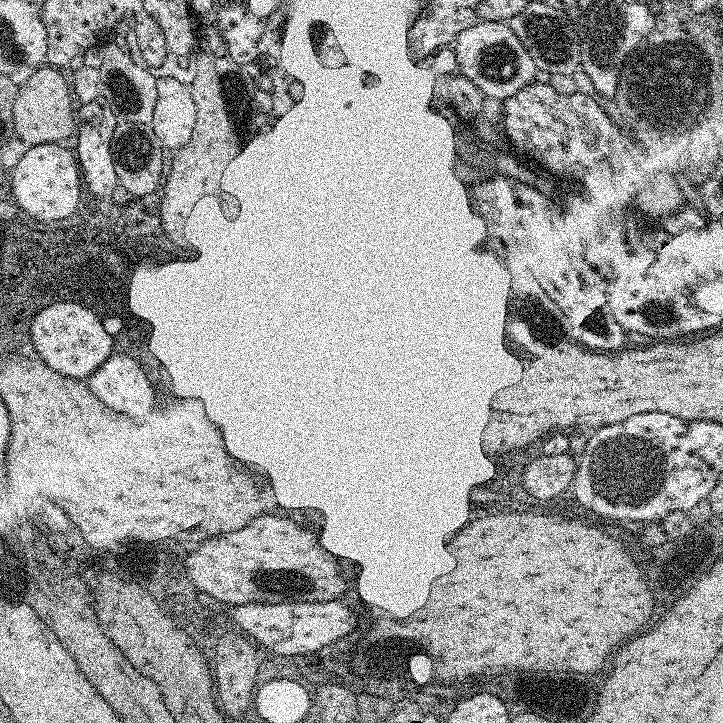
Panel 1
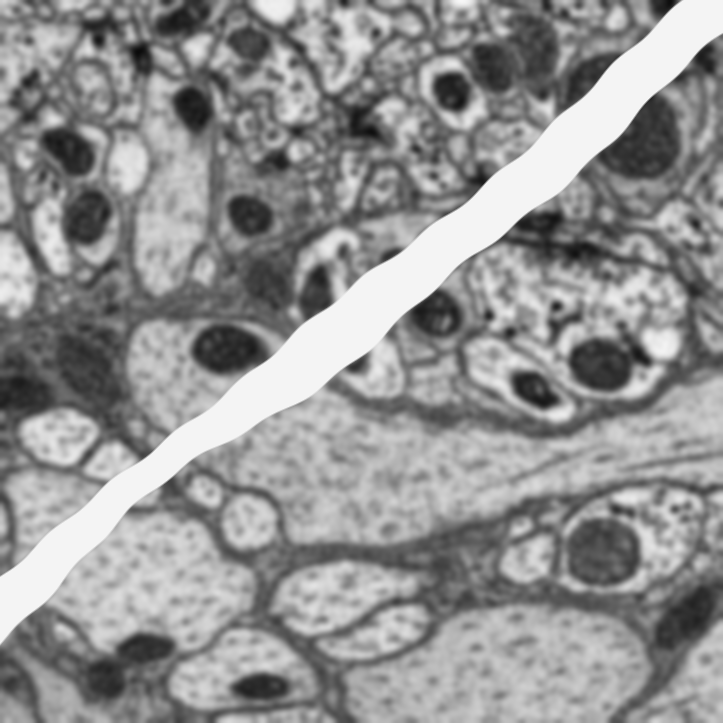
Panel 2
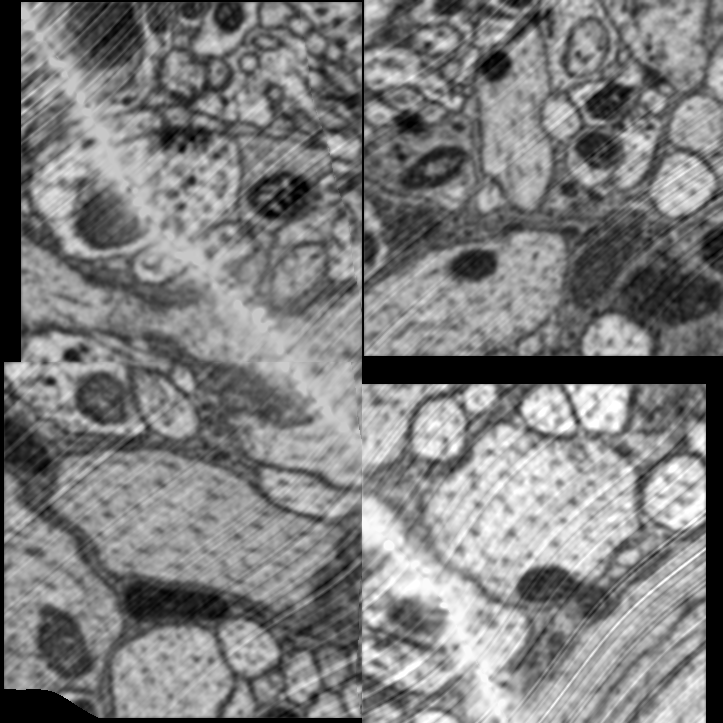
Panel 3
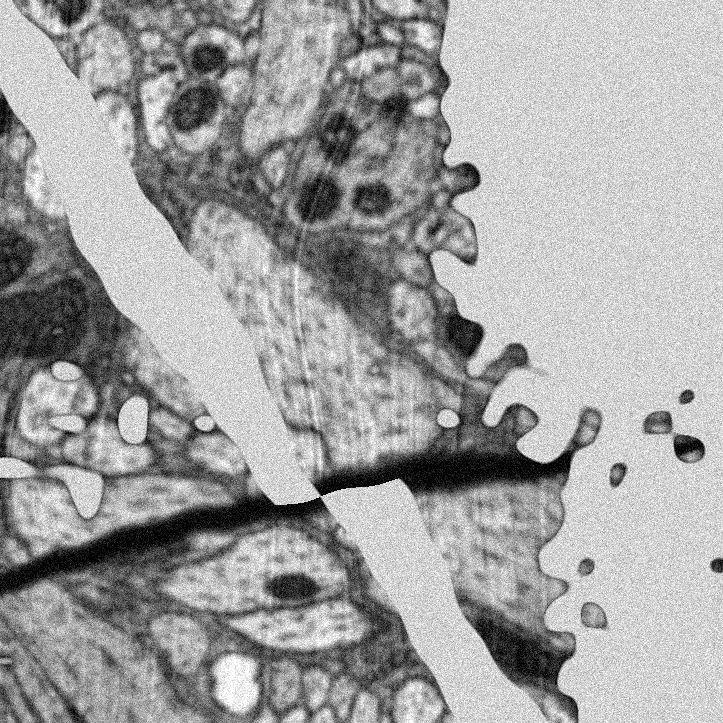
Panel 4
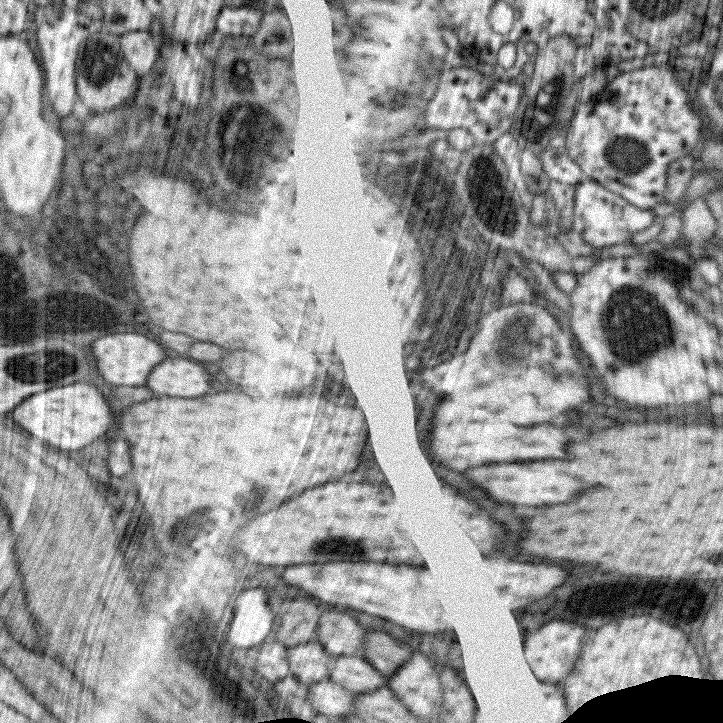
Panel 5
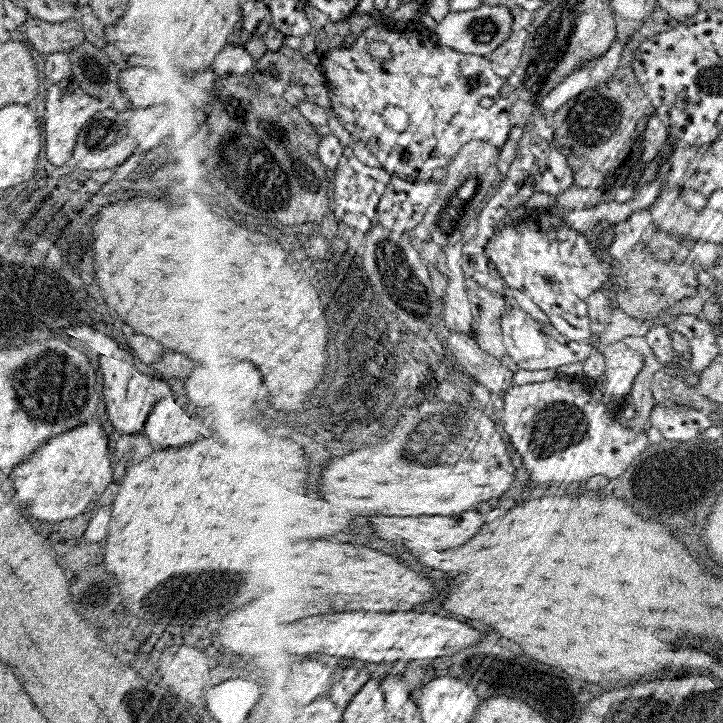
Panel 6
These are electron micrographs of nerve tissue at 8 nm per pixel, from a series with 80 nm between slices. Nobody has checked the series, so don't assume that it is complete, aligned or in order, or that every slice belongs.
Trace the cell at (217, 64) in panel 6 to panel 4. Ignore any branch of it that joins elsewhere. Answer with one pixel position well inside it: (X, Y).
(362, 64)

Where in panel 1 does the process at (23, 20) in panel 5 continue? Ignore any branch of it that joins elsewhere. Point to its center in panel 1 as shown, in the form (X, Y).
(43, 115)

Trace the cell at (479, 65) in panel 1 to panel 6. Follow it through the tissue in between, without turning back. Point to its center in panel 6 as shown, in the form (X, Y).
(478, 33)

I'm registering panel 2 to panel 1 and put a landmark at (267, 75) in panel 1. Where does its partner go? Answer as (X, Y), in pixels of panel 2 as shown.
(226, 89)

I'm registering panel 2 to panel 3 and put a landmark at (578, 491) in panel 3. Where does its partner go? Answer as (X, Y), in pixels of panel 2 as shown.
(108, 552)

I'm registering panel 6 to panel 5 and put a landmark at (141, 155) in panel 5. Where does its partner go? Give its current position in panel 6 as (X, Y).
(147, 200)

